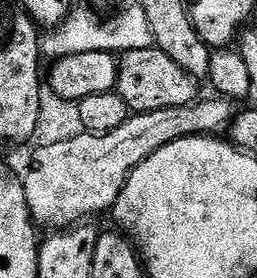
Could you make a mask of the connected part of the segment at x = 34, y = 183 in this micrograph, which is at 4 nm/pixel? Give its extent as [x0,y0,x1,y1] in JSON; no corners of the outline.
[22,95,234,231]

